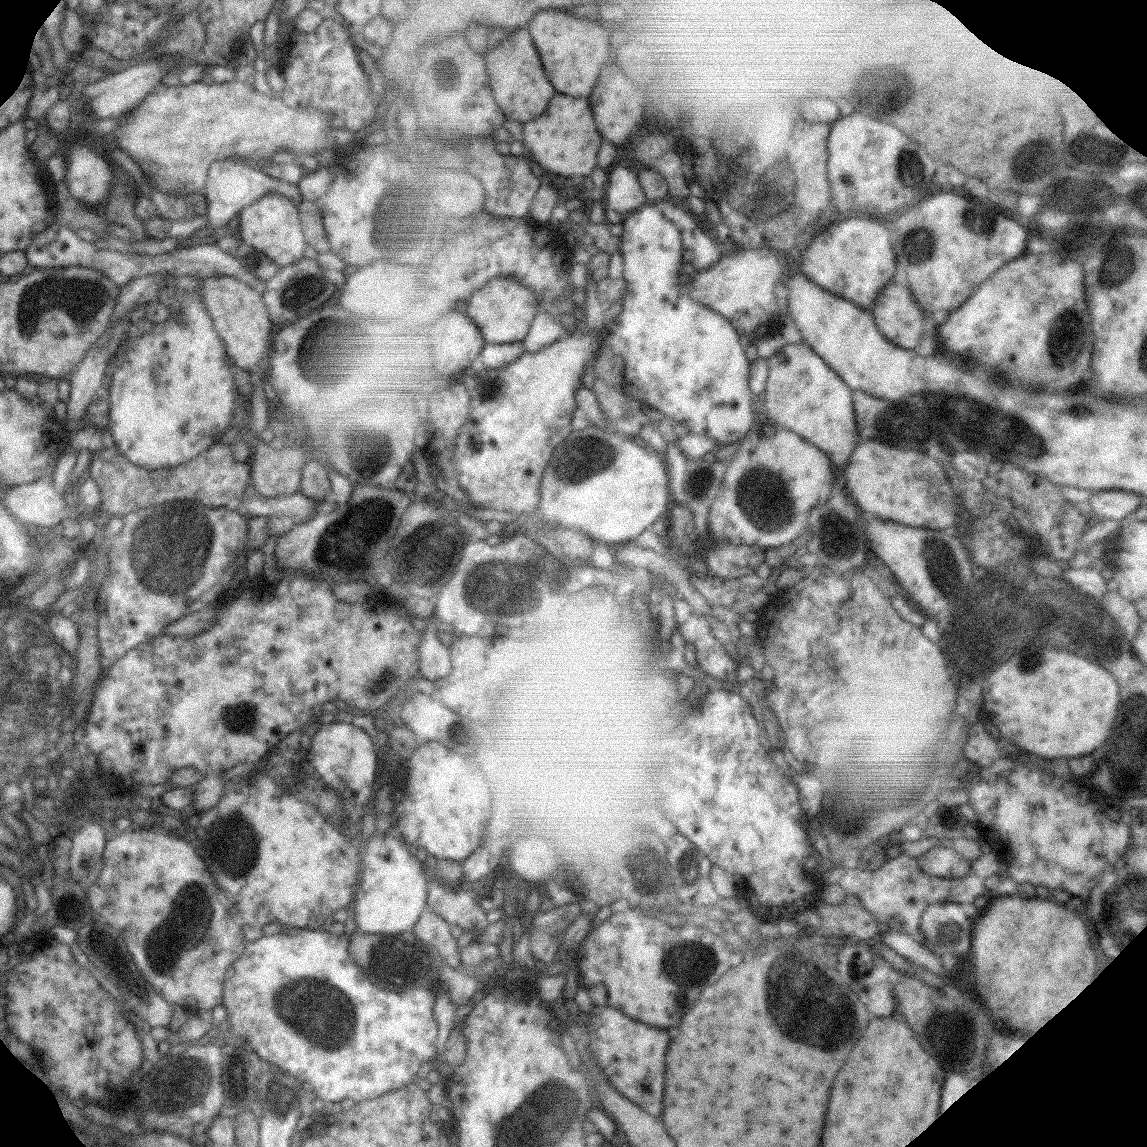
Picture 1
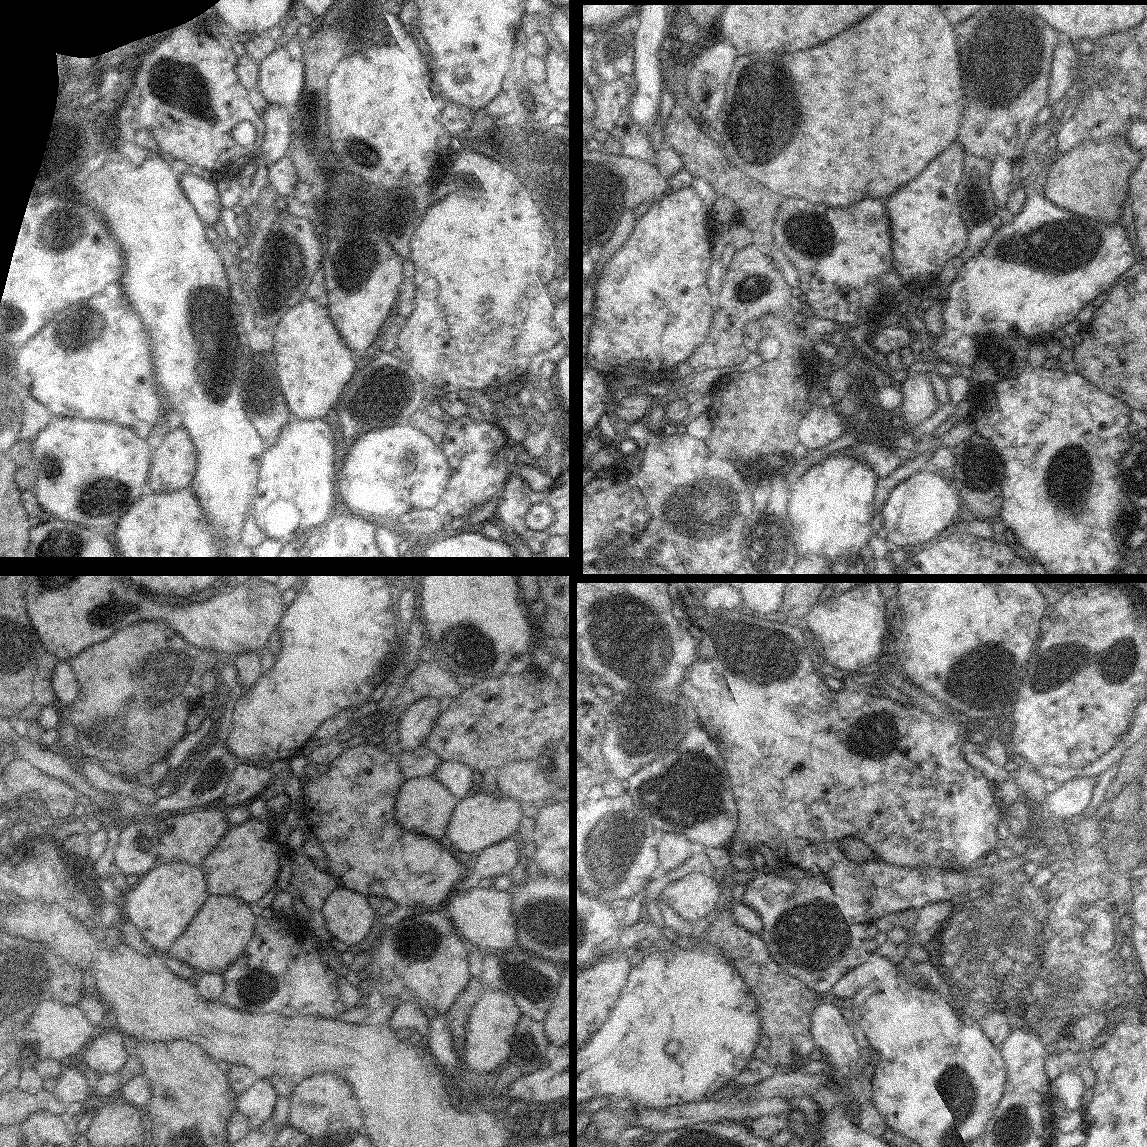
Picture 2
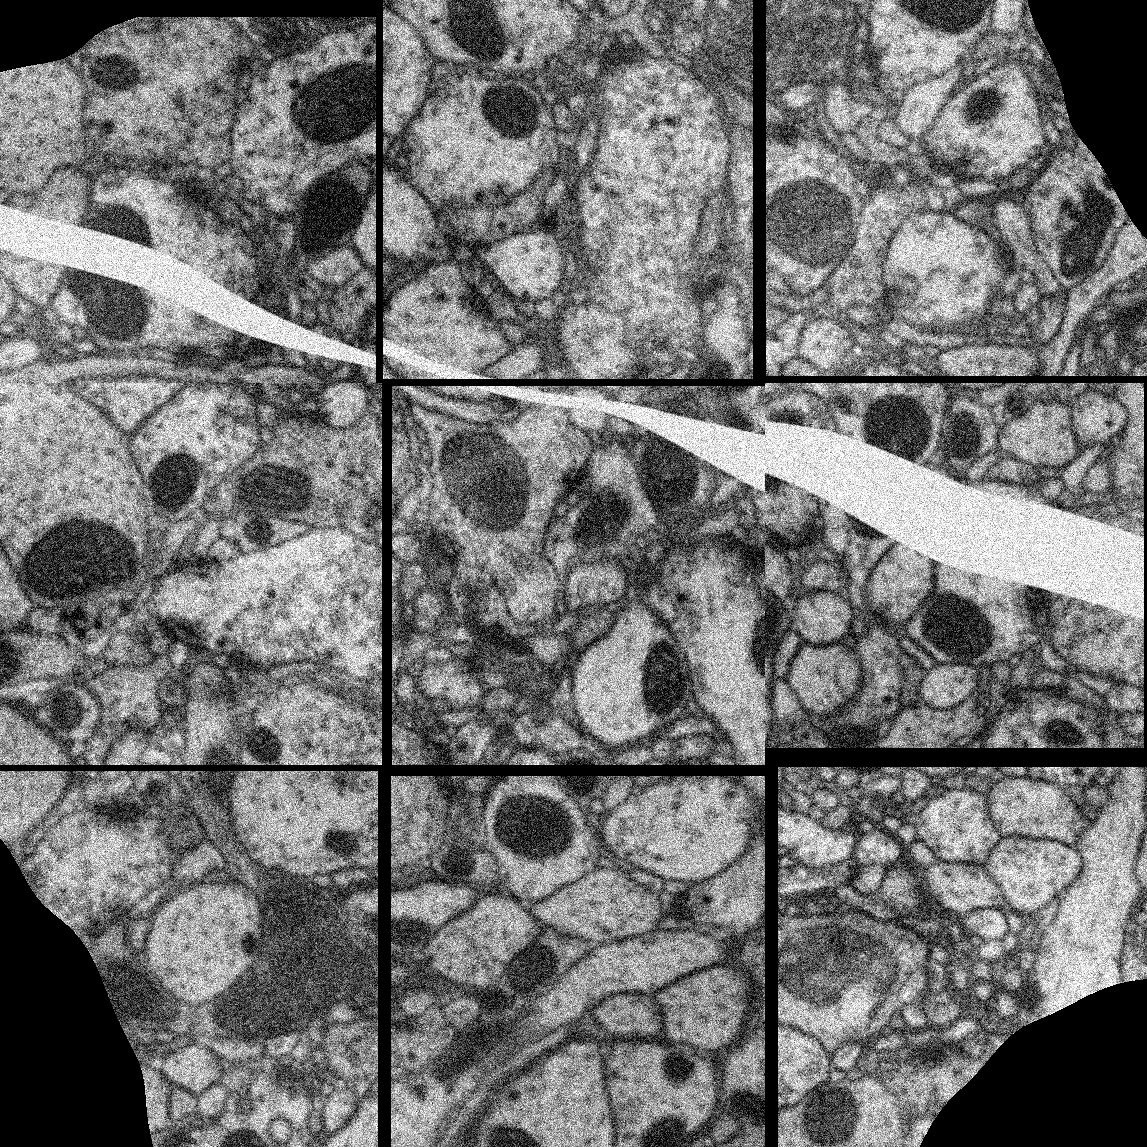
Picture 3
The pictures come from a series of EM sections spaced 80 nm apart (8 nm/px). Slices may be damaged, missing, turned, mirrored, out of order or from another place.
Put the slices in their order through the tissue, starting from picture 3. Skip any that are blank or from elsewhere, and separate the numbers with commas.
3, 1, 2

